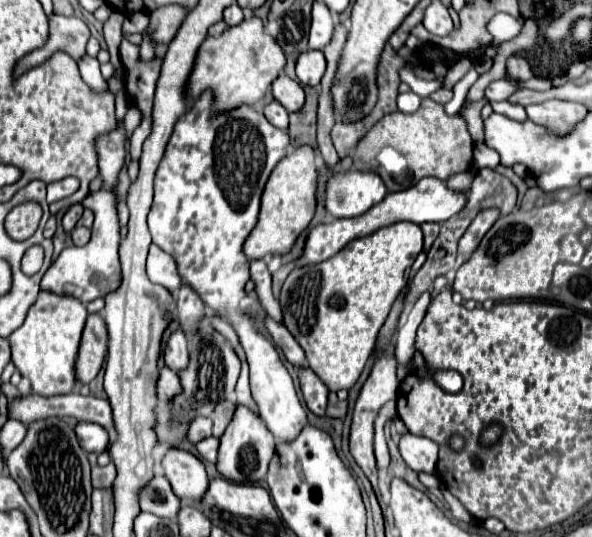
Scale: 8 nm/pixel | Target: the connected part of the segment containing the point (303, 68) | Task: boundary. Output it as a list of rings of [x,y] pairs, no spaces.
[[[305,50],[297,58],[297,78],[303,86],[317,86],[325,72],[323,50]]]

